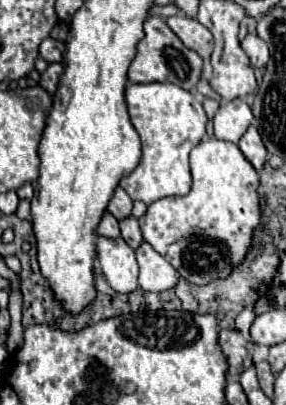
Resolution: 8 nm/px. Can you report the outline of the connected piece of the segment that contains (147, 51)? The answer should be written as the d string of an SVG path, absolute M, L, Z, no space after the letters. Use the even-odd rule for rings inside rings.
M149 16L145 22L145 38L137 46L137 56L129 66L129 80L135 84L147 84L147 82L171 82L185 90L193 90L201 78L203 70L203 58L183 46L183 42L177 38L177 34L167 26L165 20Z

